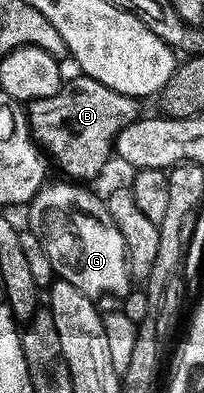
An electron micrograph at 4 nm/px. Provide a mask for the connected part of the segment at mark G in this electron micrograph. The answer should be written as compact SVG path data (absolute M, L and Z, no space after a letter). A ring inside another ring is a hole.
M72 180L49 183L38 190L37 196L28 204L28 226L40 244L43 252L49 259L51 268L61 281L72 284L86 296L101 300L104 296L112 294L124 295L132 283L129 262L126 259L126 245L120 230L109 215L107 206L101 195L96 196L92 191L86 190L85 185Z

